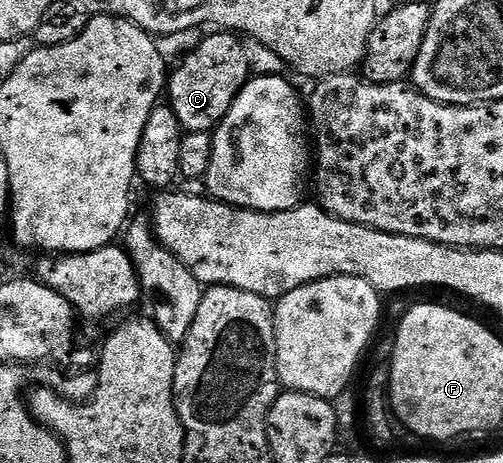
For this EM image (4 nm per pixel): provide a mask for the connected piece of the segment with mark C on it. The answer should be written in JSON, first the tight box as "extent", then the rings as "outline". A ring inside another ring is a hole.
{"extent":[167,31,251,134],"outline":[[[213,31],[205,36],[199,47],[195,47],[195,51],[183,58],[174,73],[172,70],[167,81],[167,104],[175,111],[186,134],[212,134],[227,111],[231,111],[239,91],[251,80],[249,55],[245,47],[246,42],[238,34]]]}

